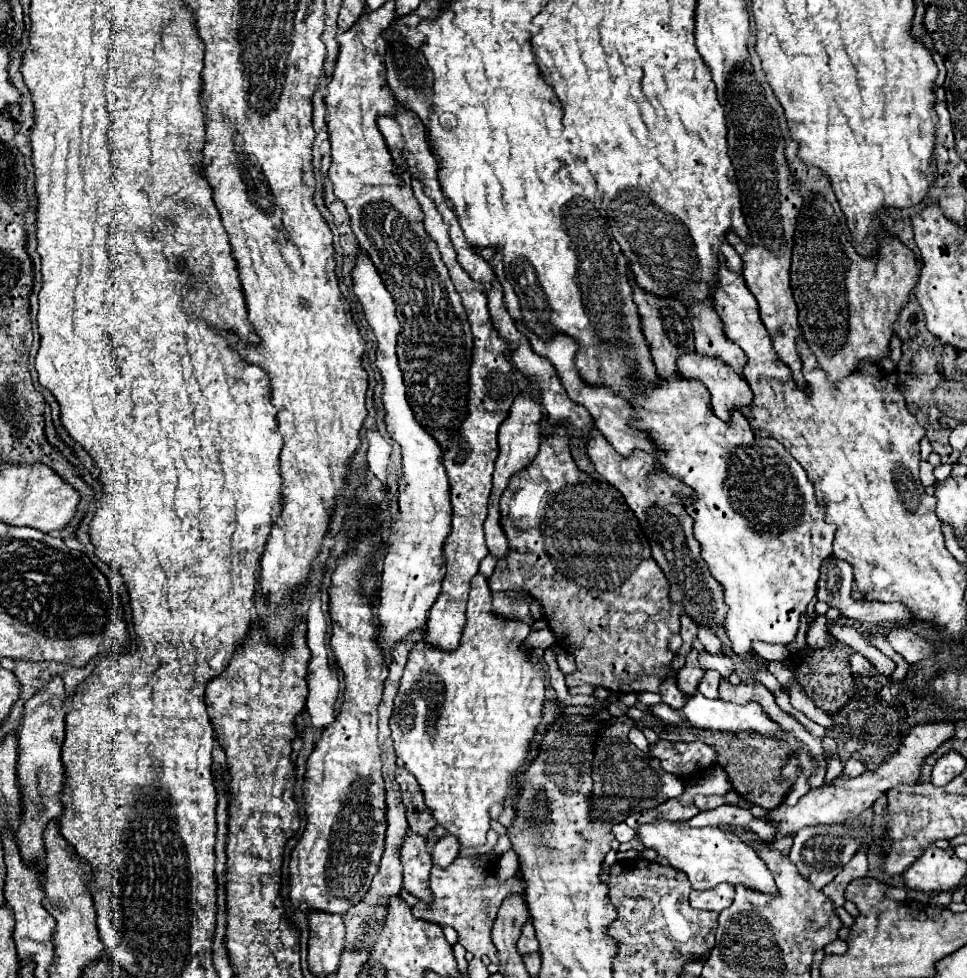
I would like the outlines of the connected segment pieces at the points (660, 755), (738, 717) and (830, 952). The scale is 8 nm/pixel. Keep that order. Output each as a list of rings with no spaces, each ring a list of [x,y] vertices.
[[[658,740],[650,746],[650,754],[656,756],[662,768],[678,778],[688,778],[716,764],[716,752],[704,742],[668,742]]]
[[[696,692],[694,696],[690,696],[690,700],[686,702],[686,706],[682,710],[672,710],[666,704],[658,704],[652,706],[652,714],[658,716],[660,720],[664,720],[666,724],[678,724],[680,720],[688,720],[692,726],[696,728],[710,728],[710,730],[732,730],[732,732],[740,732],[740,730],[756,730],[756,732],[764,732],[764,734],[782,734],[784,730],[770,720],[760,704],[746,704],[746,706],[738,706],[732,702],[722,702],[722,700],[710,700],[704,698],[700,692]]]
[[[836,938],[834,942],[830,942],[828,946],[824,947],[825,956],[841,955],[846,952],[848,946],[846,942],[840,938]]]

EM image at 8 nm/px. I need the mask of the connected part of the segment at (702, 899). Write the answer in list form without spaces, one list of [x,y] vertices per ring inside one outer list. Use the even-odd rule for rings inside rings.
[[[718,884],[716,888],[710,888],[708,892],[692,892],[690,894],[690,906],[698,910],[714,910],[722,912],[728,908],[734,900],[734,888],[732,884]]]

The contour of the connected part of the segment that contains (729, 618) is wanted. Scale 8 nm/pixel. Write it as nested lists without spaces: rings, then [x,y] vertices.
[[[676,376],[676,380],[660,378],[660,384],[656,384],[656,388],[648,388],[648,392],[644,392],[644,396],[640,396],[640,404],[632,404],[632,408],[634,408],[636,424],[640,422],[640,428],[648,428],[648,432],[652,432],[652,440],[656,440],[656,444],[660,444],[660,448],[668,448],[668,456],[664,456],[666,472],[678,472],[676,476],[694,490],[694,496],[686,498],[686,512],[690,512],[690,516],[694,518],[694,538],[700,544],[700,554],[702,554],[704,562],[708,564],[710,574],[724,588],[724,602],[728,606],[728,612],[724,618],[724,628],[732,642],[732,650],[738,652],[738,656],[748,660],[752,656],[750,654],[752,640],[762,640],[768,644],[782,644],[782,646],[788,646],[790,642],[794,642],[796,632],[800,628],[800,616],[802,616],[802,612],[806,612],[806,606],[810,604],[810,600],[816,594],[816,580],[820,576],[820,564],[824,558],[828,558],[832,554],[832,536],[836,532],[834,524],[824,522],[824,516],[826,516],[824,506],[818,504],[818,500],[814,496],[814,484],[808,480],[804,468],[798,464],[796,458],[790,456],[790,452],[778,440],[756,436],[752,432],[752,428],[748,426],[748,420],[738,410],[732,412],[728,422],[722,422],[720,418],[716,418],[710,410],[710,394],[704,388],[704,384],[700,384],[700,380],[684,380],[682,376]]]

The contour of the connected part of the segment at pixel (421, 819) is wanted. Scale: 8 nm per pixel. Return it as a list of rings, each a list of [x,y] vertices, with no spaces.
[[[396,768],[396,782],[400,784],[400,790],[402,790],[408,826],[414,832],[426,836],[428,844],[434,846],[446,832],[444,828],[440,828],[440,824],[436,824],[432,810],[424,804],[424,796],[420,792],[420,786],[416,784],[416,778],[406,768]]]

